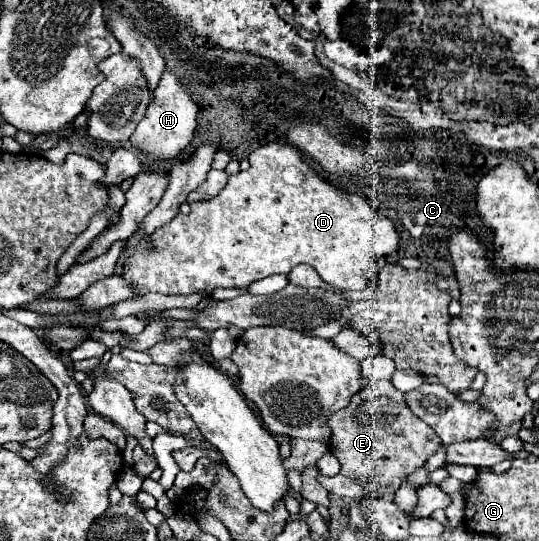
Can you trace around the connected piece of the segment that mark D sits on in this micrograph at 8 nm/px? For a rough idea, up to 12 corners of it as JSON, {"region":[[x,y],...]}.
{"region":[[267,143],[125,263],[137,295],[295,265],[363,289],[393,223]]}

